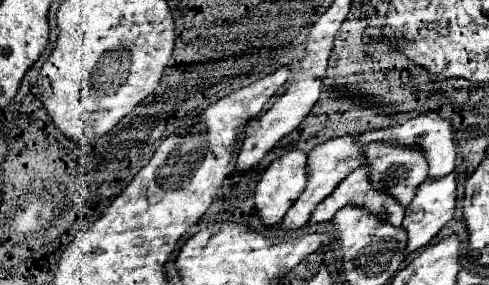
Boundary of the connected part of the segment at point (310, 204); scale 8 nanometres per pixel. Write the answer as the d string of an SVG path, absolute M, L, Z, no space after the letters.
M343 136L343 138L335 138L335 140L329 140L317 148L313 148L309 152L309 158L307 158L307 186L303 190L303 194L299 196L299 200L289 208L289 212L285 214L283 222L281 222L281 230L285 232L293 232L301 226L305 226L311 218L311 212L315 210L315 206L325 200L345 178L347 174L351 174L357 166L363 164L365 158L361 158L361 148L355 146L355 138L353 136Z

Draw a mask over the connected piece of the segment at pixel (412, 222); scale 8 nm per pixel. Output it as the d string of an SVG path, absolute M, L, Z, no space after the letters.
M449 174L449 176L445 176L445 178L437 180L437 182L425 180L419 186L413 202L405 210L405 220L401 224L403 230L407 232L407 250L405 250L405 254L411 254L411 252L427 246L431 242L431 238L453 218L453 212L455 212L455 188L457 188L457 184L455 184L453 174Z

